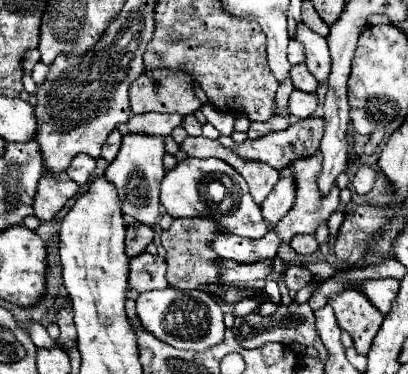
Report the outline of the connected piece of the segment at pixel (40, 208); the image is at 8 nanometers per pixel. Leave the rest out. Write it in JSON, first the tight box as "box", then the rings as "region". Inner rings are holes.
{"box":[35,170,80,222],"region":[[[45,170],[43,180],[39,180],[39,192],[35,196],[35,216],[41,222],[49,222],[55,218],[55,214],[65,206],[65,202],[79,192],[80,187],[67,175],[66,172],[55,174],[50,170]]]}

